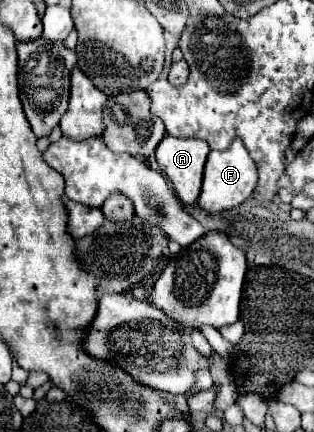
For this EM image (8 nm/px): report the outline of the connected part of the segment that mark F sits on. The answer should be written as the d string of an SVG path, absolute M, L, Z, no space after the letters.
M234 139L234 143L226 151L210 151L206 167L204 167L202 191L200 191L200 197L196 203L200 205L200 209L204 209L208 213L232 209L252 195L256 181L258 181L258 173L256 173L256 165L254 165L252 157L248 155L244 143L240 139Z

